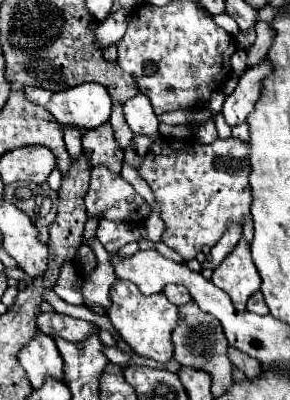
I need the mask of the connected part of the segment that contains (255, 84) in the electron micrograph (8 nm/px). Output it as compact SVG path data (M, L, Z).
M265 59L257 67L251 67L241 75L237 89L225 99L221 109L225 123L229 127L245 123L247 115L255 109L255 103L261 97L261 79L267 77L269 73L271 73L271 65Z

